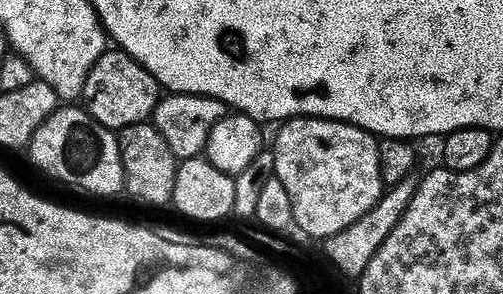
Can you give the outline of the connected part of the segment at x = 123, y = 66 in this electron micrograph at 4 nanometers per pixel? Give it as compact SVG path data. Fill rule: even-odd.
M108 51L91 68L85 90L86 108L106 129L122 131L131 125L146 122L155 112L161 100L159 80L124 51Z

